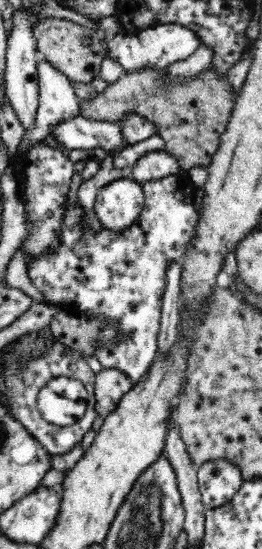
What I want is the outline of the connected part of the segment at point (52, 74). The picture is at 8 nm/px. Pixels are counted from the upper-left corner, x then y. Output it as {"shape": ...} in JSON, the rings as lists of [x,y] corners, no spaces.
{"shape":[[[40,55],[37,73],[39,77],[39,98],[36,122],[32,129],[25,132],[22,142],[20,142],[21,146],[19,147],[17,157],[26,154],[28,148],[34,146],[35,142],[46,138],[58,124],[62,124],[66,120],[72,120],[76,116],[82,117],[82,109],[80,109],[82,100],[76,95],[73,83]]]}

